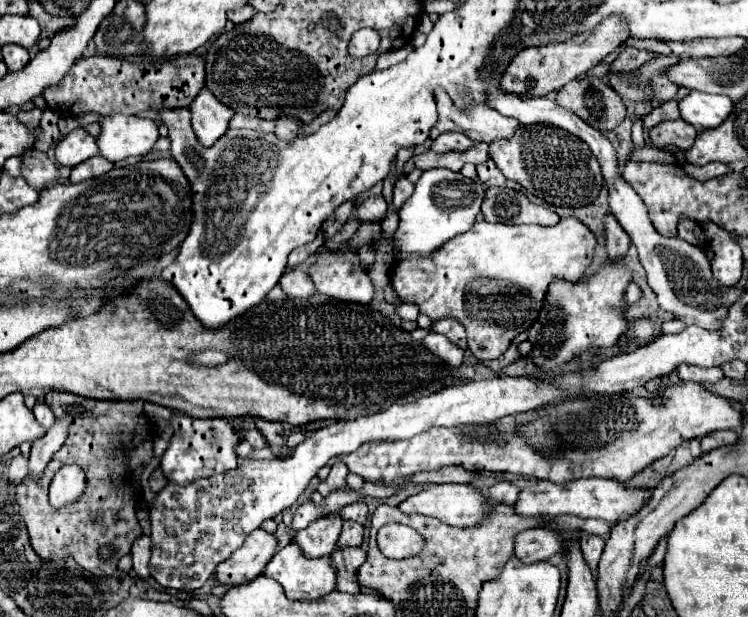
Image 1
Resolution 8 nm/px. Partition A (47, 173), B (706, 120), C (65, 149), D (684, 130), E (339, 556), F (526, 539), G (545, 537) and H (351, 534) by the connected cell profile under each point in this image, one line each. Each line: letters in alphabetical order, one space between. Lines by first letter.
A
B
C
D
E
F G
H

